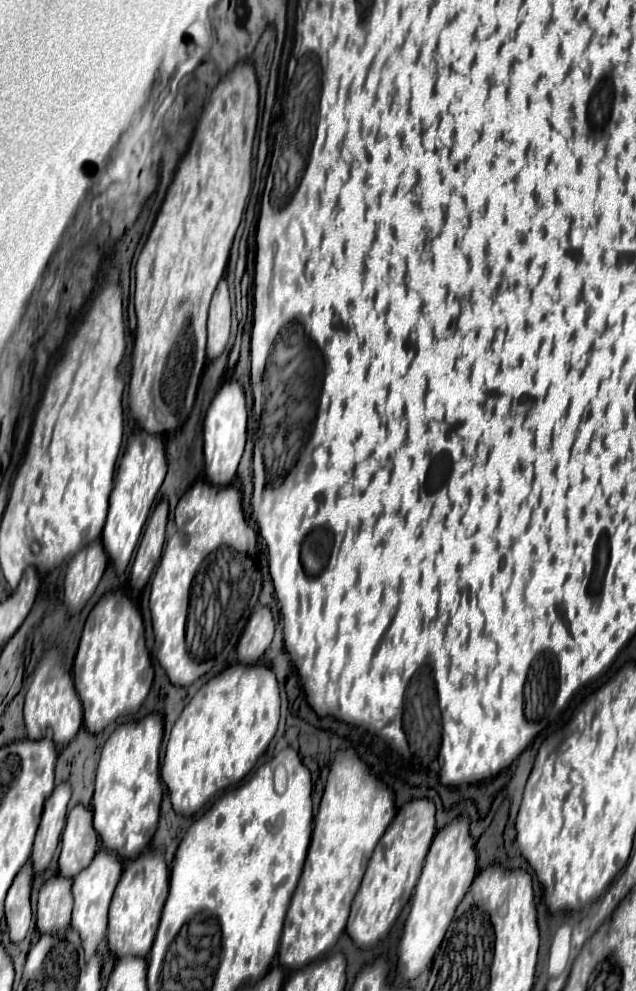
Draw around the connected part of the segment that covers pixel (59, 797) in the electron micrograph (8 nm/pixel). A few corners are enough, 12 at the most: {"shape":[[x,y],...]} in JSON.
{"shape":[[70,786],[54,788],[30,858],[34,876],[54,858],[66,826]]}

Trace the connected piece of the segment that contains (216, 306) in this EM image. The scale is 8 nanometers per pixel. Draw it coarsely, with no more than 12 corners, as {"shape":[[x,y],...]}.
{"shape":[[220,280],[208,316],[208,362],[230,338],[228,284]]}

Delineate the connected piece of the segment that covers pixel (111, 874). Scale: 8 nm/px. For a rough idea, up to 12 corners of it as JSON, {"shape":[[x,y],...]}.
{"shape":[[112,852],[76,876],[72,928],[86,960],[108,932],[108,906],[122,876]]}

